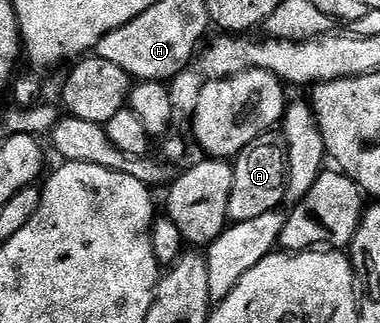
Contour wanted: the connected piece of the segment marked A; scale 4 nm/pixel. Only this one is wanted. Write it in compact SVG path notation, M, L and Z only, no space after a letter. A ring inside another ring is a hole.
M279 133L260 134L245 148L233 163L235 180L229 199L228 220L231 223L253 221L261 213L276 210L287 194L287 144Z

